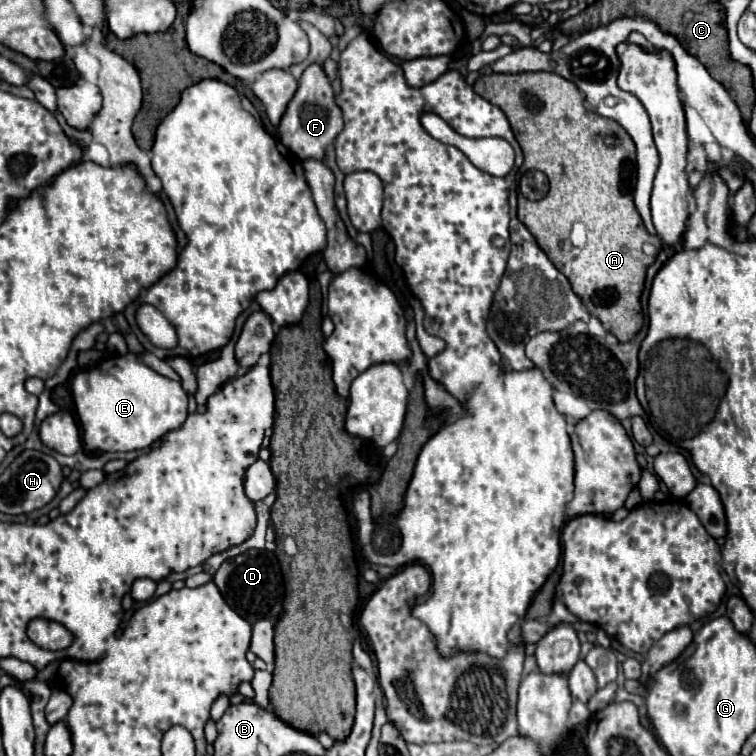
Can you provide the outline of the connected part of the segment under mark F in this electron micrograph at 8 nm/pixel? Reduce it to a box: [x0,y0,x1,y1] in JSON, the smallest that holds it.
[280,65,342,159]

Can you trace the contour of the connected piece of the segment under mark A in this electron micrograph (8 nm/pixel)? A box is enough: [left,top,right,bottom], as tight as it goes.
[474,73,662,343]

